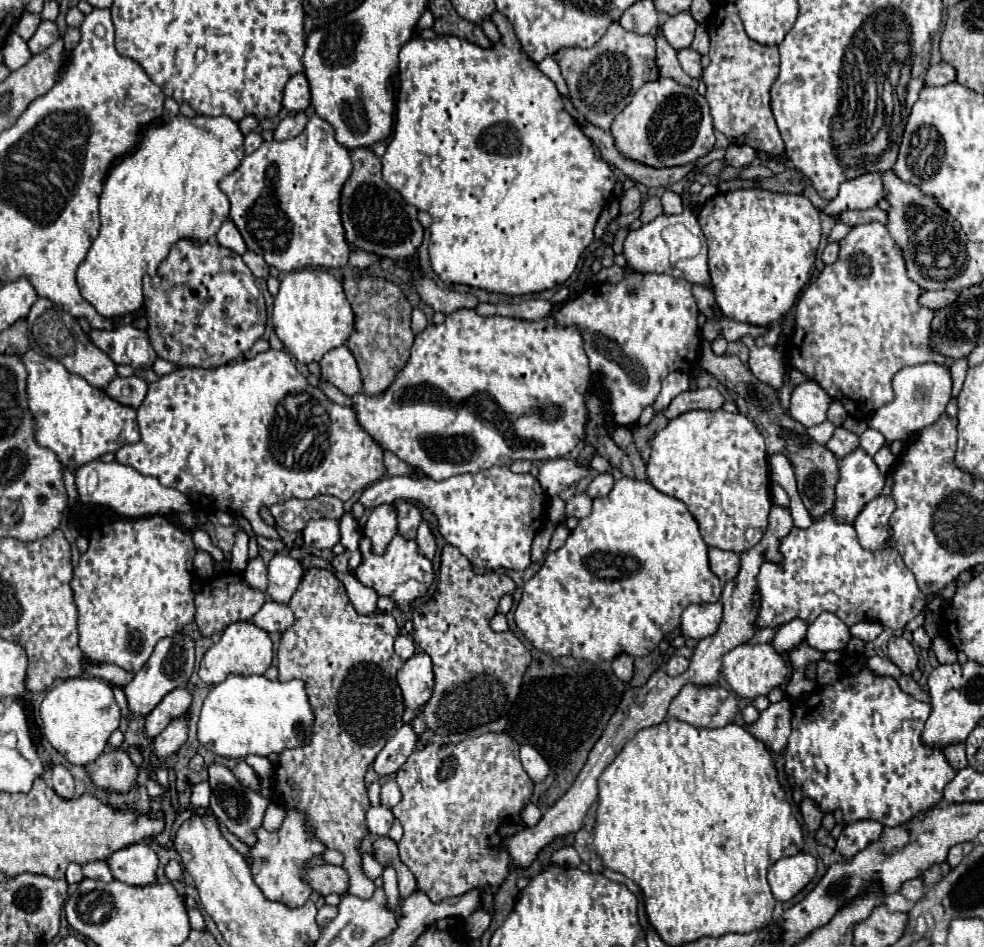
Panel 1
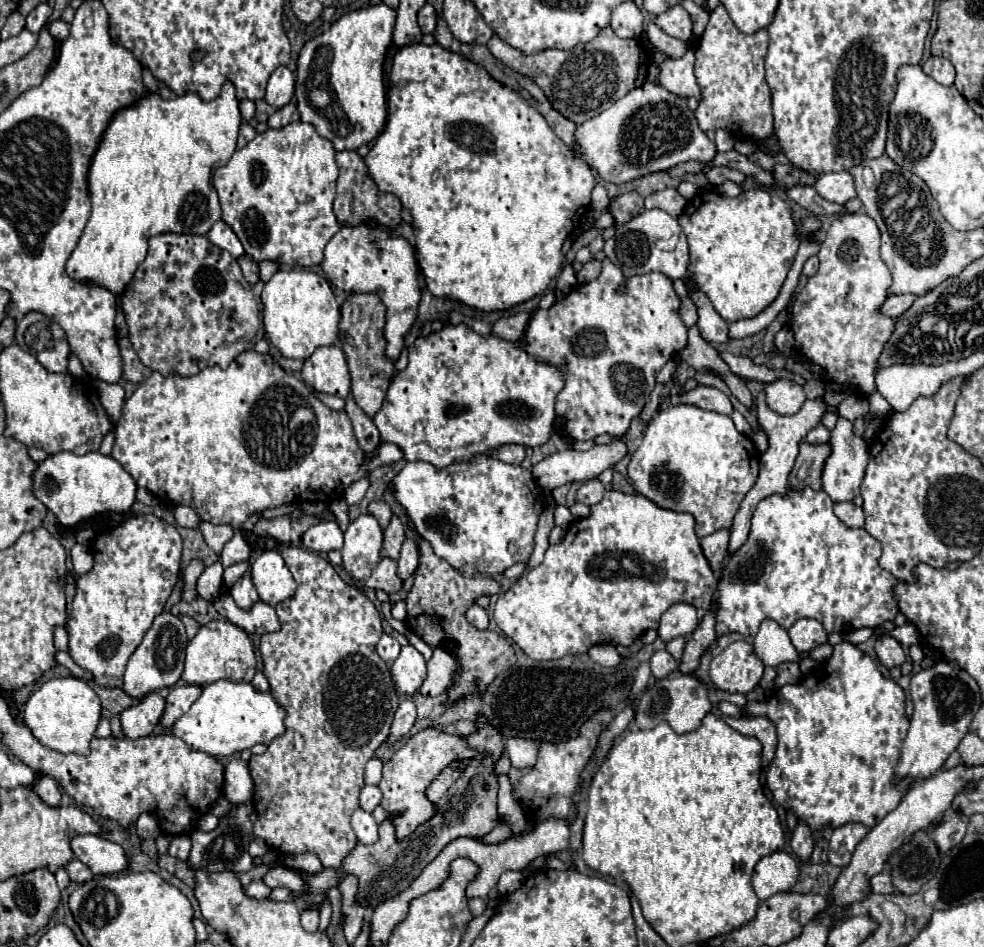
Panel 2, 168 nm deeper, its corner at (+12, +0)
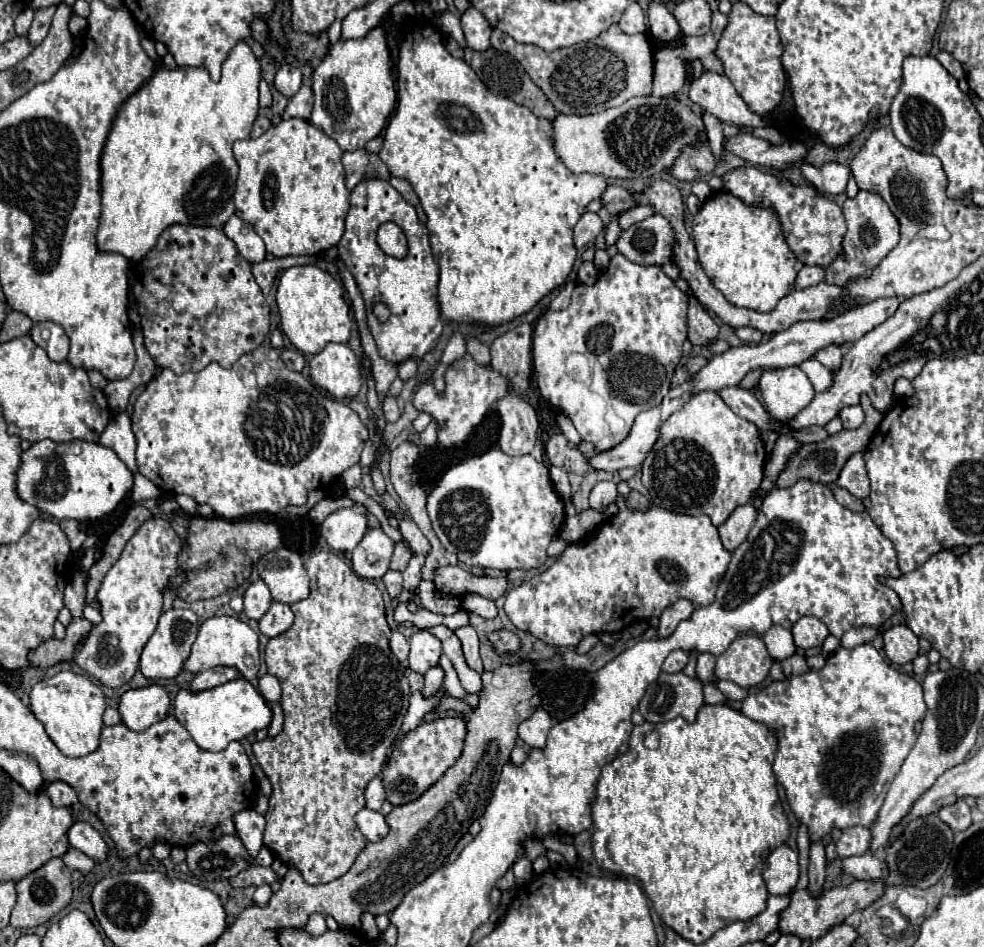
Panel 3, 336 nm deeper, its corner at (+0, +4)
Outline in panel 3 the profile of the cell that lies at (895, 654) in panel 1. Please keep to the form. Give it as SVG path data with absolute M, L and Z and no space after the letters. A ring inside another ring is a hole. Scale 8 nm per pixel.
M898 624L884 632L884 652L894 664L912 662L918 656L918 636L906 626Z

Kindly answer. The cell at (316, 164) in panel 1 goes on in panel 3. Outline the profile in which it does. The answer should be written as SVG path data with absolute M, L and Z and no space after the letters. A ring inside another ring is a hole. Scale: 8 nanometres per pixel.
M290 118L278 126L270 126L260 138L238 140L234 144L234 156L240 166L234 192L236 216L246 224L252 224L266 244L266 252L272 256L306 256L328 250L340 242L350 192L344 184L344 168L340 162L342 150L332 138L308 120Z

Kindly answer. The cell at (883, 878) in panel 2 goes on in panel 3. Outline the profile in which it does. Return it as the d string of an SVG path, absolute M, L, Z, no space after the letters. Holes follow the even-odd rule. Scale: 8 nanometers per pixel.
M866 852L862 856L842 858L840 862L842 862L842 870L858 880L876 880L876 878L886 878L886 874L888 874L886 864L870 852Z

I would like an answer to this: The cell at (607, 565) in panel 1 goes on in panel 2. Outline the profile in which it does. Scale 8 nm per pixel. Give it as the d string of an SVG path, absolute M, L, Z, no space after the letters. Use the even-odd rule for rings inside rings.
M608 490L602 502L590 506L590 516L574 520L564 540L546 550L542 564L528 570L508 592L500 594L494 620L530 658L556 660L568 654L586 654L596 644L632 646L646 630L656 630L660 616L676 602L708 610L716 584L718 580L702 554L690 514L660 508L642 494Z

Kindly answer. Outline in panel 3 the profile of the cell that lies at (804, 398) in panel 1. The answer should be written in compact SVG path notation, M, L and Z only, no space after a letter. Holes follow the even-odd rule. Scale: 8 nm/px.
M790 366L764 370L760 376L760 394L770 416L786 422L804 410L816 392L808 376L798 366Z

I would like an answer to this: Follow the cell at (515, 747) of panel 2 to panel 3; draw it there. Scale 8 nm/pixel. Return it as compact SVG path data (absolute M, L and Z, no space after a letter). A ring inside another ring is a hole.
M538 708L530 718L526 718L520 724L518 736L532 748L544 748L550 728L552 728L552 718L548 716L548 712Z

